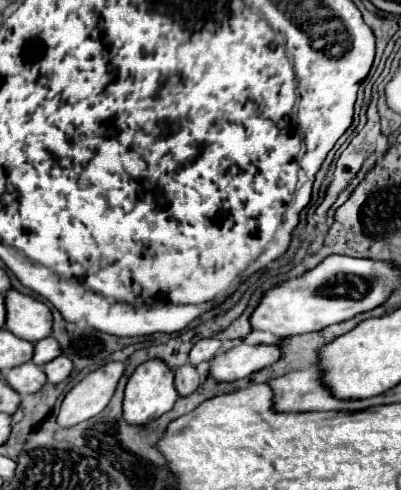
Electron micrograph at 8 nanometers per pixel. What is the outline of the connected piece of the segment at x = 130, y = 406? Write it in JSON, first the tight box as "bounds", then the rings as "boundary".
{"bounds":[123,360,179,426],"boundary":[[[147,360],[145,364],[141,364],[133,372],[133,376],[129,378],[129,382],[125,386],[123,418],[131,426],[145,426],[151,420],[155,420],[155,418],[163,416],[165,412],[169,412],[175,406],[177,398],[179,398],[179,394],[173,386],[173,372],[161,360]]]}

